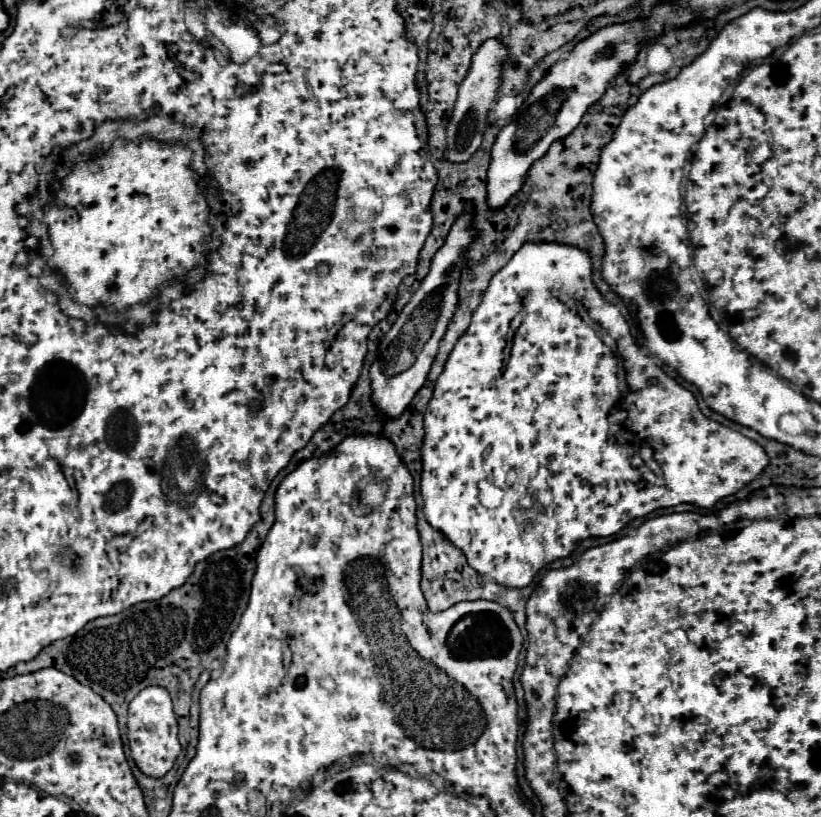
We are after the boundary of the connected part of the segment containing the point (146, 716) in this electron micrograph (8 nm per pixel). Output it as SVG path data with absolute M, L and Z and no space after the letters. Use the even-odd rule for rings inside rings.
M149 685L129 703L129 721L127 721L127 739L131 745L131 755L137 767L149 777L163 777L175 763L181 753L177 739L177 717L173 713L171 697L165 687Z

